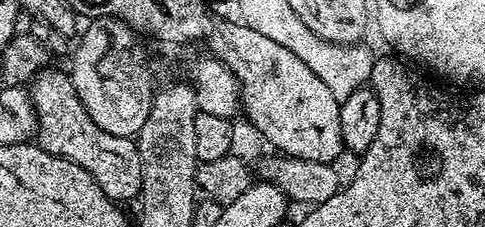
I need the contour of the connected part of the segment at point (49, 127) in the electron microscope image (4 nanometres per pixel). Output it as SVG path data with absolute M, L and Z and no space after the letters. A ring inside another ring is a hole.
M53 69L42 70L31 83L33 107L39 123L35 135L36 145L55 156L79 164L79 168L95 179L112 202L126 204L132 198L140 199L145 165L136 141L123 136L111 136L109 132L98 128L87 116L72 77L66 71L64 74L61 70Z

